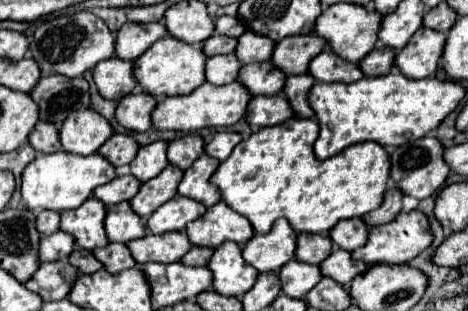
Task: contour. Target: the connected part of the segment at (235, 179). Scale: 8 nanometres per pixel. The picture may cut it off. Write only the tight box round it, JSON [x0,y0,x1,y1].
[212,117,390,233]

